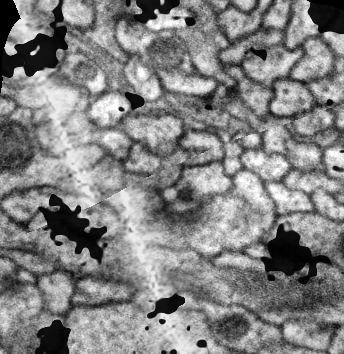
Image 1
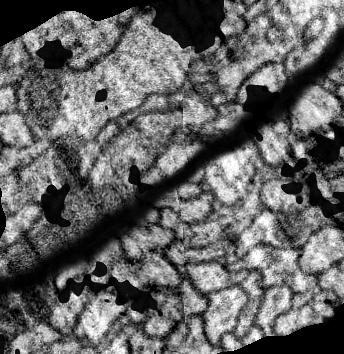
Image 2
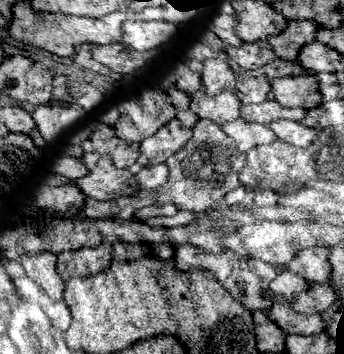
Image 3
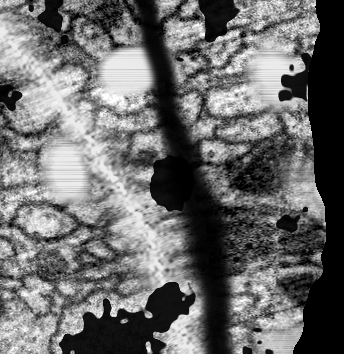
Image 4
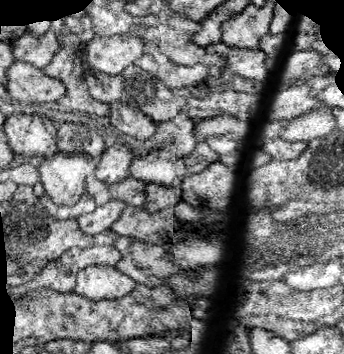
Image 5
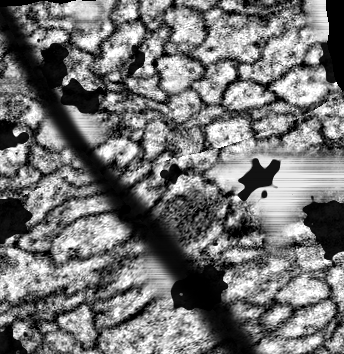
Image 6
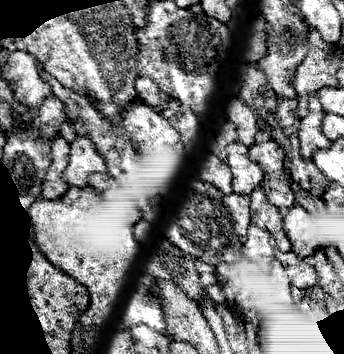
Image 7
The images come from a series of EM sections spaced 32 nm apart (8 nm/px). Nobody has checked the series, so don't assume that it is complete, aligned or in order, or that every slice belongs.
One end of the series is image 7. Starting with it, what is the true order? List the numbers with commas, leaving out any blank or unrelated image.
7, 3, 6, 1, 5, 2, 4

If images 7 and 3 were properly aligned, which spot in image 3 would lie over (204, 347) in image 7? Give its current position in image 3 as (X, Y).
(307, 239)

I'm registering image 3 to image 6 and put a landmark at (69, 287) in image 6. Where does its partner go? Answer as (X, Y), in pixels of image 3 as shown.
(31, 229)

